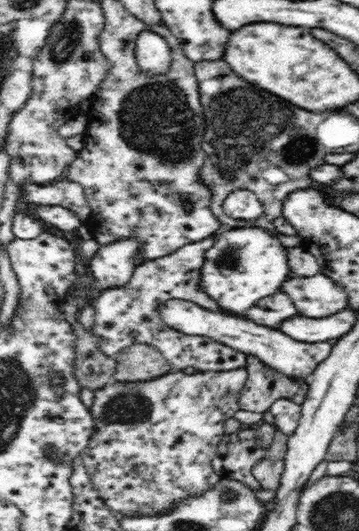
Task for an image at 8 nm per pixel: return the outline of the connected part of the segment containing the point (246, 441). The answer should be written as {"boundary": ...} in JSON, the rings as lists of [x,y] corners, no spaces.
{"boundary":[[[250,428],[223,436],[212,463],[215,474],[221,480],[240,481],[249,489],[259,491],[260,483],[252,476],[252,468],[265,460],[266,449],[260,449],[258,441],[258,434]]]}

